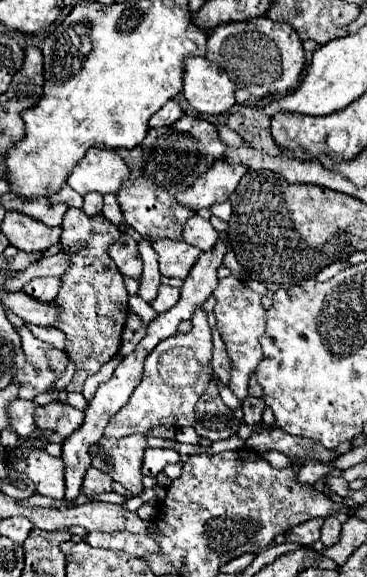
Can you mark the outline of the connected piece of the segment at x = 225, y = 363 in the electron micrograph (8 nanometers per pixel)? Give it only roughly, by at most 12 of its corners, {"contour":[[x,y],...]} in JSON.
{"contour":[[217,329],[213,333],[213,373],[229,383],[229,357]]}

